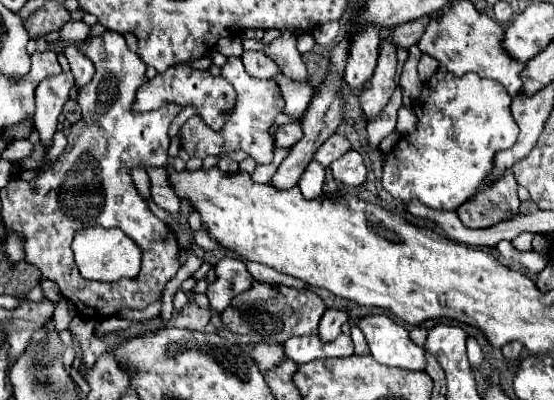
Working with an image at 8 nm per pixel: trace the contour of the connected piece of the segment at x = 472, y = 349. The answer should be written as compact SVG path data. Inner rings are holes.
M473 337L467 339L467 357L469 357L469 363L473 367L479 367L483 363L483 353L481 353L481 347L477 345L477 341Z

